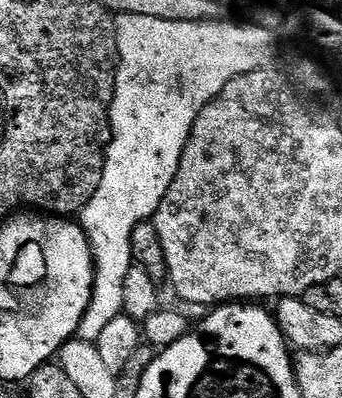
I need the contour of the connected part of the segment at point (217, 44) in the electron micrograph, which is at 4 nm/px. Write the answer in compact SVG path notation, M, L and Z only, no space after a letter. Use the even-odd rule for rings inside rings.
M130 17L115 19L115 43L119 47L119 53L117 56L117 70L115 72L115 96L113 97L113 105L111 106L111 143L107 147L107 160L105 161L105 169L101 177L101 185L97 189L97 193L93 193L91 200L83 206L81 212L81 226L91 246L91 256L95 259L95 288L93 289L93 297L77 332L78 338L84 339L86 343L95 343L98 341L101 337L101 332L109 325L109 321L113 321L113 317L123 314L123 302L125 301L125 289L123 286L125 285L125 276L128 275L129 269L133 265L131 258L133 229L137 229L137 225L148 222L154 216L156 209L161 205L165 193L169 193L169 185L173 185L173 177L177 177L177 165L181 165L181 153L189 141L191 126L195 124L195 119L201 113L201 109L205 109L205 105L209 105L209 101L213 101L217 97L217 93L221 93L221 89L225 89L225 85L229 85L229 81L241 77L245 73L261 71L272 66L271 58L275 55L275 39L267 32L270 30L266 26L256 25L251 21L243 21L247 23L223 22L190 23L189 21L157 21L156 19L133 19Z

